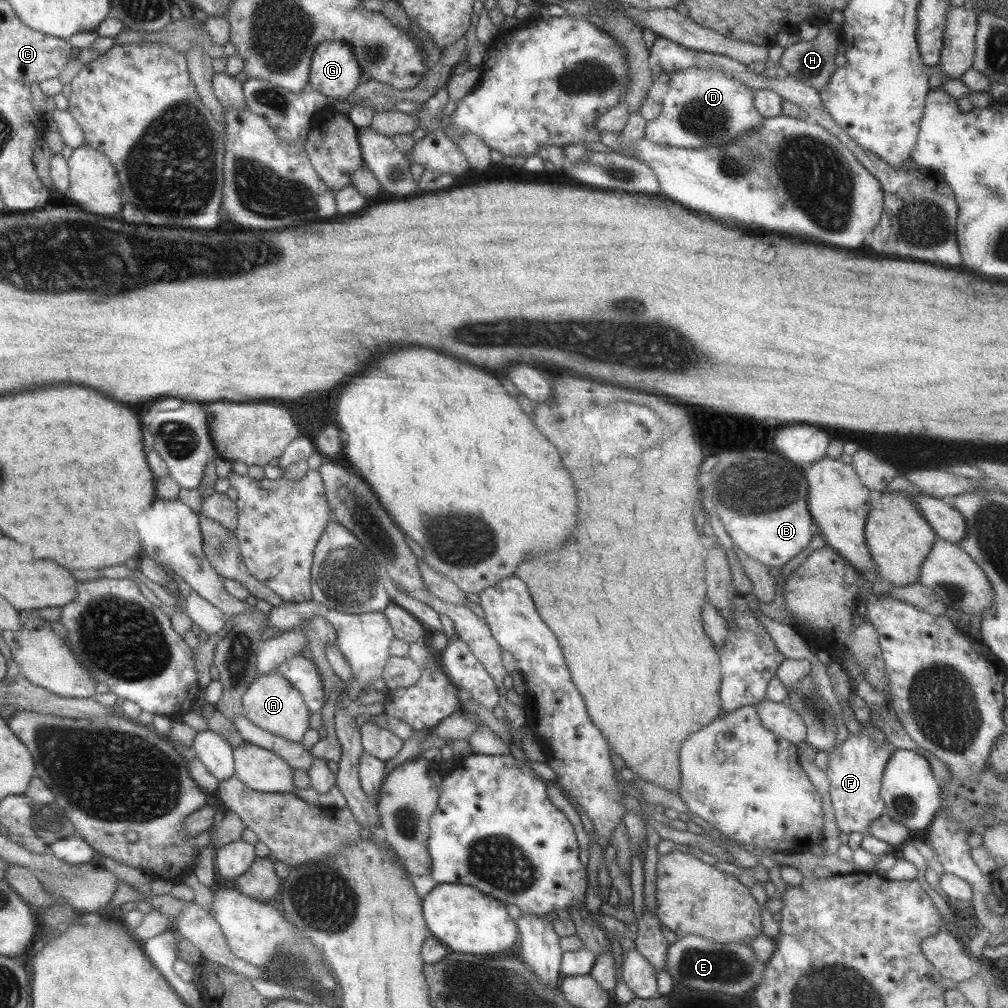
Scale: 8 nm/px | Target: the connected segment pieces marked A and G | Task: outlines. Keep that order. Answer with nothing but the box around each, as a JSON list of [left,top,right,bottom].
[[241,669,309,743],[310,40,362,104]]

